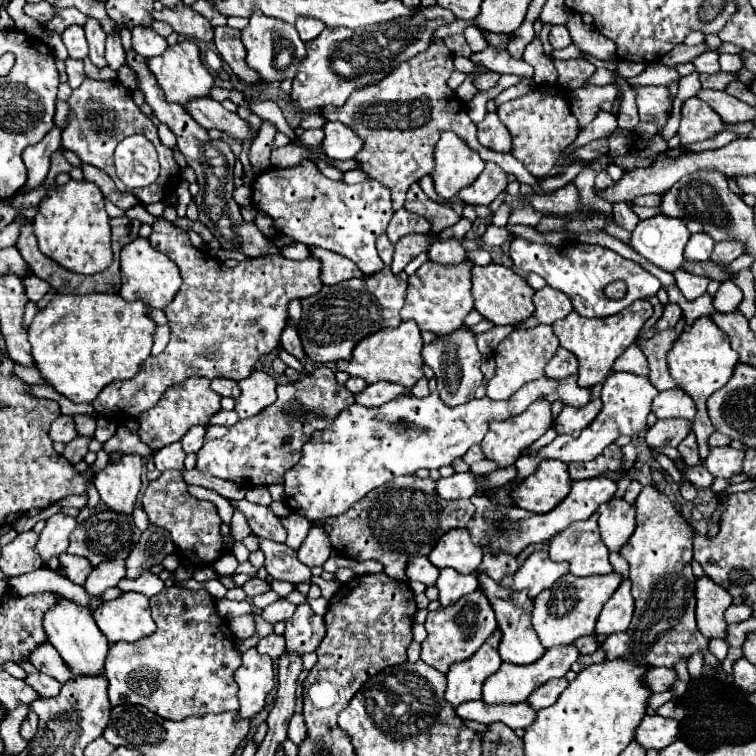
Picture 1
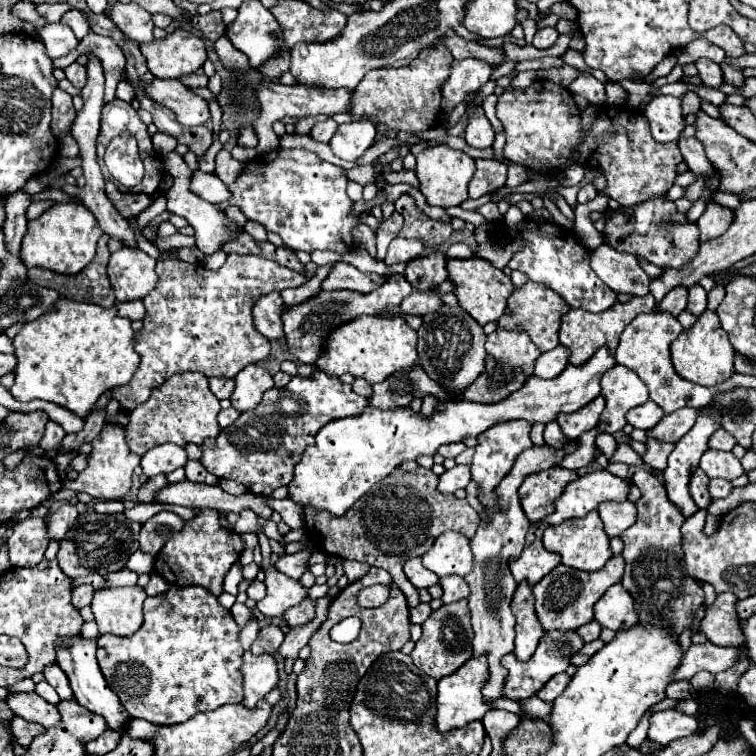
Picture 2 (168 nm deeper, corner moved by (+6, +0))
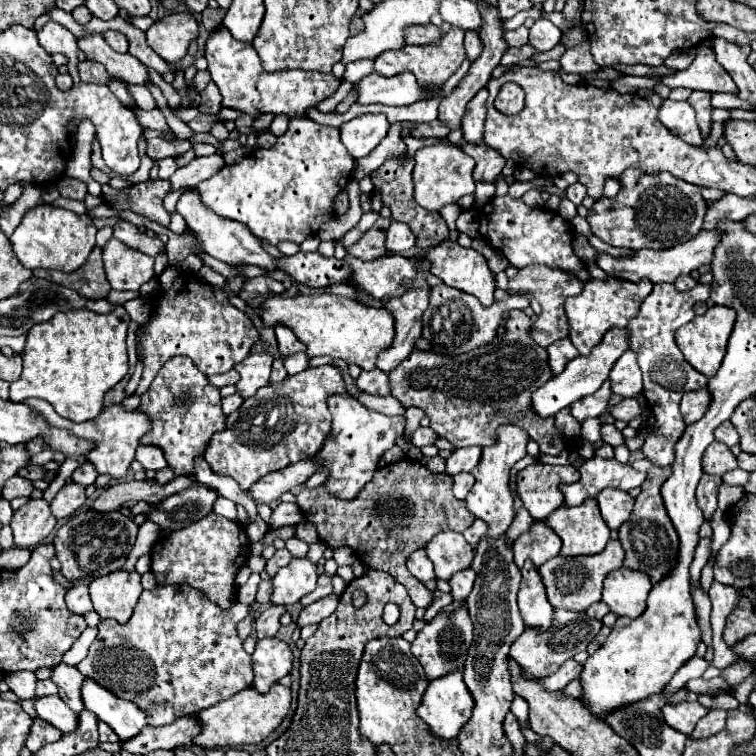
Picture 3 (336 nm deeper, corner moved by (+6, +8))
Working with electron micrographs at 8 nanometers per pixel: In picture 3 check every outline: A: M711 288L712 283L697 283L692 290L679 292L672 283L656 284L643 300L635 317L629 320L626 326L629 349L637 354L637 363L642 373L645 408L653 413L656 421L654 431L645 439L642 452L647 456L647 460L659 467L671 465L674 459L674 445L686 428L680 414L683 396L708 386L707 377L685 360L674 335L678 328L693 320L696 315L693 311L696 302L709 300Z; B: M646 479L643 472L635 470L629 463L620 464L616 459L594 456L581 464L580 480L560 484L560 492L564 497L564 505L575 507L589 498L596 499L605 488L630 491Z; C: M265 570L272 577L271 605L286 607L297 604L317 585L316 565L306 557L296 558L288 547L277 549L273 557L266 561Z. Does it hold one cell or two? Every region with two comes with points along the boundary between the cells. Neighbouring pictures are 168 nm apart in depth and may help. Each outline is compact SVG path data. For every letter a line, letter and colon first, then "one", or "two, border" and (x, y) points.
A: one
B: one
C: two, border (294, 556), (289, 563), (281, 566), (272, 577)

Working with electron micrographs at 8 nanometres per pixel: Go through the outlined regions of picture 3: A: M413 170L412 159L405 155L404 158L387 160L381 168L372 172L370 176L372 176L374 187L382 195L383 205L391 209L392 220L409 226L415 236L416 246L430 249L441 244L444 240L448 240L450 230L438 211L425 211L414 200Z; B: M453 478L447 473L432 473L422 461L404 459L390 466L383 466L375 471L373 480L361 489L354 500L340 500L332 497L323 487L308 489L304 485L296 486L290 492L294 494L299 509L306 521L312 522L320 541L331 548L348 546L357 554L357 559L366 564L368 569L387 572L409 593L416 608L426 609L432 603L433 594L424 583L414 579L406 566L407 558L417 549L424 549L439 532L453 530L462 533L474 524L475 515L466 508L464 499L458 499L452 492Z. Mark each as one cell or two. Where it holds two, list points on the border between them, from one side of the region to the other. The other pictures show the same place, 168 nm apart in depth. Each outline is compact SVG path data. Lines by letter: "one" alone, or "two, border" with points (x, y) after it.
A: one
B: one

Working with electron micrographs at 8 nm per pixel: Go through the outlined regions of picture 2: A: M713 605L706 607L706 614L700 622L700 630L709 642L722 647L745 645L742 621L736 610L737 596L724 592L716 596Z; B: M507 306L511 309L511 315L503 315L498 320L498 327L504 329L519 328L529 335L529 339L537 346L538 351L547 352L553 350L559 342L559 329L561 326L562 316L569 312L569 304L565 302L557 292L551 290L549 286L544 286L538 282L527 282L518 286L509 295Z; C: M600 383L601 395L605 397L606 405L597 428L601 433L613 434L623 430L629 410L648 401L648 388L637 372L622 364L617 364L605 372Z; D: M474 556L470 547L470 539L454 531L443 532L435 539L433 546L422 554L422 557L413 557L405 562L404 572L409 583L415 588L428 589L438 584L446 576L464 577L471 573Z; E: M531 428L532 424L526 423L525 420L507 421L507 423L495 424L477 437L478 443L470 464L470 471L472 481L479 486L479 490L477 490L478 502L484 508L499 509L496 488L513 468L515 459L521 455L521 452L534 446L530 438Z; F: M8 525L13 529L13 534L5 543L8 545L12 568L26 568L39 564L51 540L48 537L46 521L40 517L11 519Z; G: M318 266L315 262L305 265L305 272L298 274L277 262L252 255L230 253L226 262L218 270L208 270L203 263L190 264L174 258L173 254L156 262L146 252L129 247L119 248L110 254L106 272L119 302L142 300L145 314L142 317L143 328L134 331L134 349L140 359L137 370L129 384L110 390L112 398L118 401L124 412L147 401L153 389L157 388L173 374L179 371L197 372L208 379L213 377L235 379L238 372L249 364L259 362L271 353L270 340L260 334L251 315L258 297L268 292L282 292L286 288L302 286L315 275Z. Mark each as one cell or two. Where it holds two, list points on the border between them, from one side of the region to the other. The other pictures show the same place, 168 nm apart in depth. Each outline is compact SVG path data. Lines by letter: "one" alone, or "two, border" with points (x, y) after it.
A: one
B: one
C: one
D: two, border (422, 557), (421, 562), (440, 578)
E: one
F: one
G: two, border (156, 262), (154, 271), (157, 279), (154, 286), (142, 299)

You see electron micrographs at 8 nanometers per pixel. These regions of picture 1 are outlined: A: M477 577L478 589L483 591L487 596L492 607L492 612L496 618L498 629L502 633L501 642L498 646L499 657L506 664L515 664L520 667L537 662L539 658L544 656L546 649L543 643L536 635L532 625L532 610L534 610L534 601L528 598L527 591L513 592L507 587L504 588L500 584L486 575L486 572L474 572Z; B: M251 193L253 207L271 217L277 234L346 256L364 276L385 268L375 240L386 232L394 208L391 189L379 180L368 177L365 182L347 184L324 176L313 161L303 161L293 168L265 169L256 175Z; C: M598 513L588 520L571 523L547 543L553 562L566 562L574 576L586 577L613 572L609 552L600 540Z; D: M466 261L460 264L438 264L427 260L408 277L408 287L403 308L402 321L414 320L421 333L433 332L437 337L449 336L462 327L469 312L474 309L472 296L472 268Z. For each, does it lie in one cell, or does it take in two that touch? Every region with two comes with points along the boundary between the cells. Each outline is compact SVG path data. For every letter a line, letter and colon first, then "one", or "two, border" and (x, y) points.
A: one
B: one
C: one
D: one

